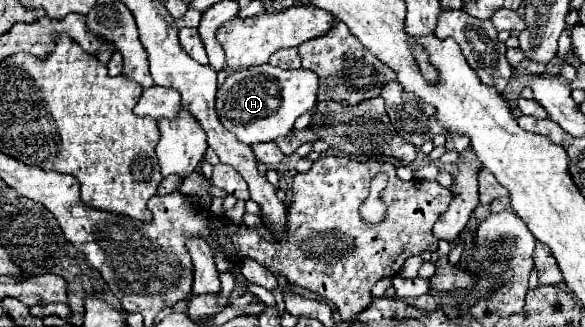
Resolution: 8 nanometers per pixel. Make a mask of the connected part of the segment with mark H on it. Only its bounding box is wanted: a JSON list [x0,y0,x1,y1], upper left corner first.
[215,65,319,143]

